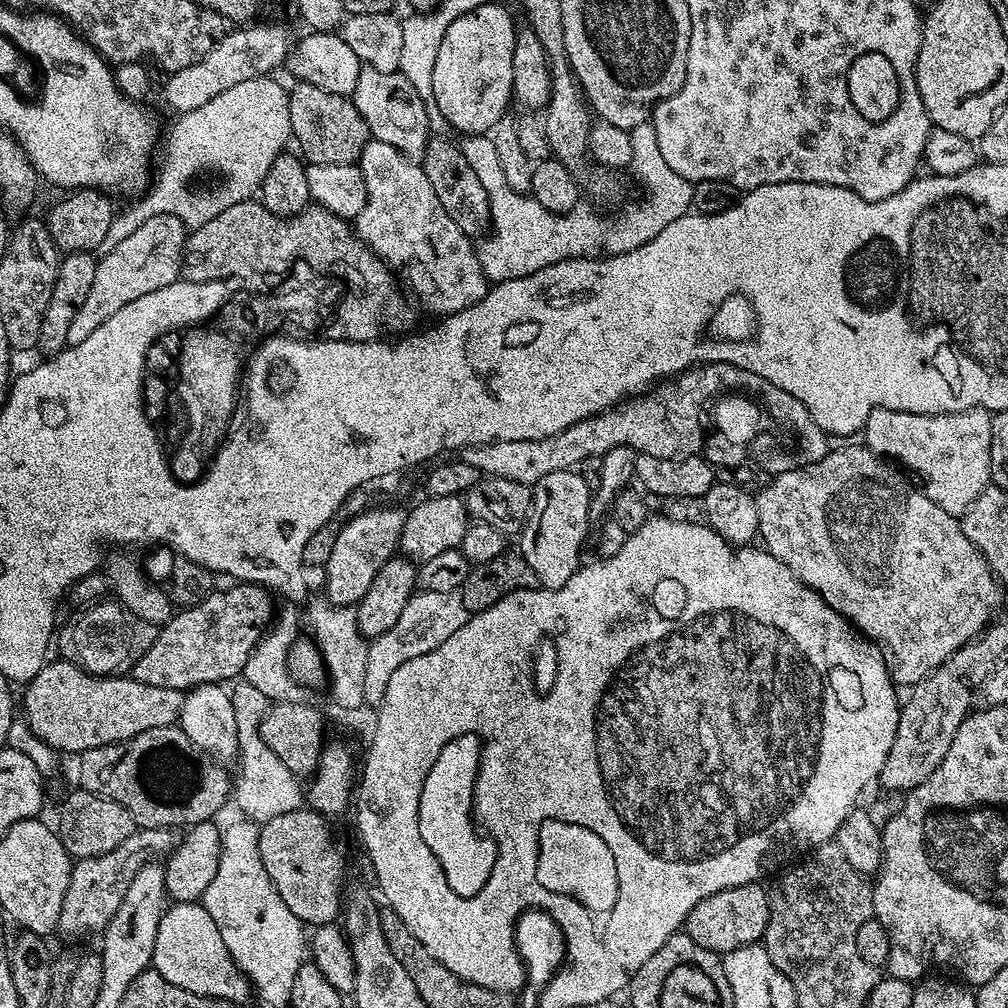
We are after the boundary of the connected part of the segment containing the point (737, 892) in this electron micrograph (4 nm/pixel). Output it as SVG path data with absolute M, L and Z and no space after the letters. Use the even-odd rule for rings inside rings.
M757 882L734 886L695 904L684 921L683 931L694 938L698 946L706 946L706 950L717 954L763 941L764 931L770 922L771 902L769 889L762 885L763 883Z

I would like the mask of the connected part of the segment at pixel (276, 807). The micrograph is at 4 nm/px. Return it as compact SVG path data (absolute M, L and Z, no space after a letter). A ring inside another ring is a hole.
M240 682L231 689L234 702L234 722L238 722L238 738L240 750L240 784L234 788L234 804L241 808L243 815L257 825L266 823L270 818L278 818L278 814L290 814L305 803L306 796L302 791L301 781L290 770L286 770L286 762L266 746L260 733L260 719L268 713L270 701L254 686ZM240 684L240 685L239 685ZM301 784L301 788L300 788Z

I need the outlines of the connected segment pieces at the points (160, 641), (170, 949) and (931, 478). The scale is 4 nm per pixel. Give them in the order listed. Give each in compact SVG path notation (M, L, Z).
M236 582L225 592L213 590L204 601L192 608L177 611L157 631L154 646L142 654L131 670L134 680L150 686L187 690L198 684L220 684L235 681L261 636L274 620L269 589L258 584Z
M173 903L165 911L158 926L158 938L154 942L151 967L166 982L182 990L190 990L199 996L212 996L215 1000L229 1000L233 1006L240 1006L248 1000L250 982L236 966L235 960L222 940L222 934L210 918L203 903Z
M876 408L866 418L862 437L864 436L863 443L870 451L893 461L901 460L909 473L917 472L924 479L922 490L930 502L942 506L946 514L959 518L971 506L974 498L978 498L978 494L989 487L992 479L991 421L992 413L987 408L971 408L933 416Z

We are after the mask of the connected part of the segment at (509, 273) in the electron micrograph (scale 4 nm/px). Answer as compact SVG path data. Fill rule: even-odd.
M652 123L640 124L631 129L634 142L634 158L630 172L640 179L644 187L644 204L632 204L625 212L620 212L611 220L608 216L599 216L592 208L577 206L568 212L546 210L531 195L515 192L502 174L498 162L498 150L488 134L468 134L459 141L466 162L478 174L490 202L492 222L490 231L479 241L478 255L480 269L489 281L513 280L526 274L534 274L554 262L578 260L581 258L599 258L617 256L638 246L646 246L654 234L666 230L674 218L689 215L692 208L693 181L682 178L670 170L662 150L658 150L658 134L654 134Z

